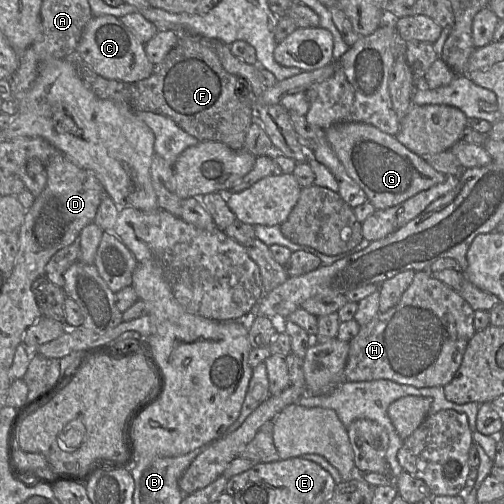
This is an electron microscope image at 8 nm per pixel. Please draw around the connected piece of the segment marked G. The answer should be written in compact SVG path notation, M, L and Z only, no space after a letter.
M362 122L338 123L324 129L327 140L343 164L349 177L365 192L368 201L376 210L398 205L417 193L444 182L446 175L436 171L427 161L401 144L395 136L377 127Z

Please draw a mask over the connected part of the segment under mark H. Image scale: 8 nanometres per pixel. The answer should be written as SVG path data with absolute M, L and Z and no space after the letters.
M417 271L399 302L385 312L377 313L349 343L344 368L344 381L388 379L417 388L445 386L457 372L466 346L475 334L474 310L451 287L436 279L428 271Z

